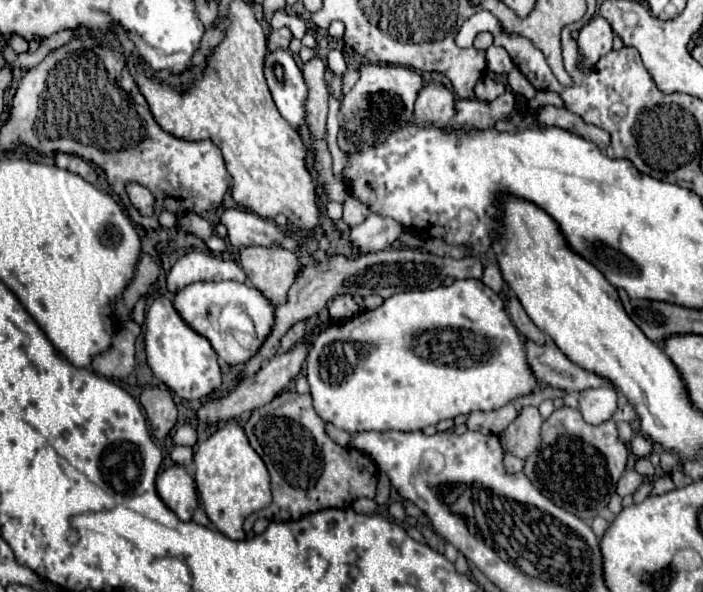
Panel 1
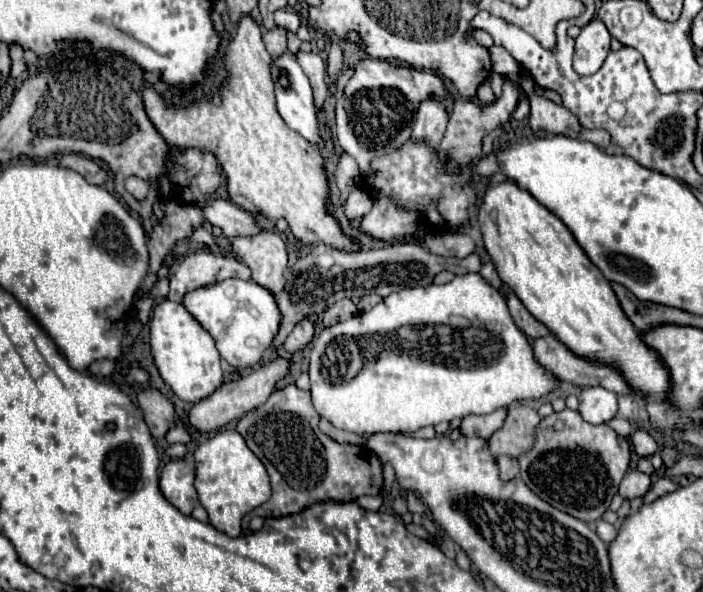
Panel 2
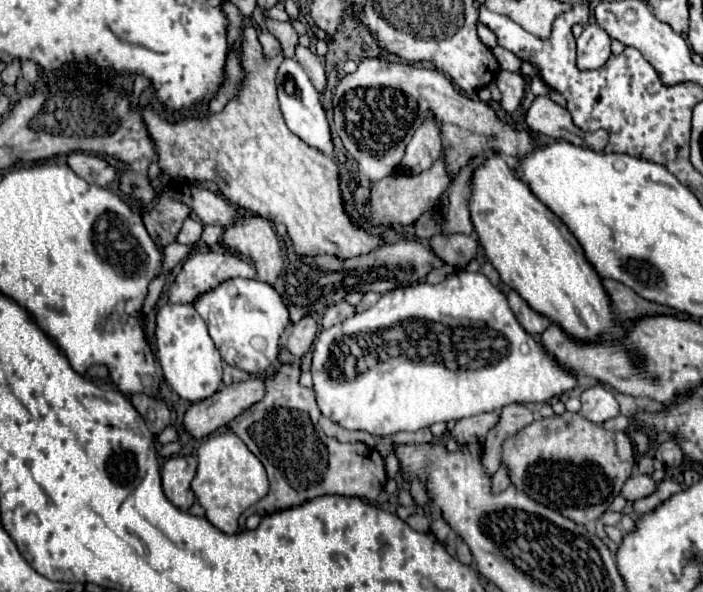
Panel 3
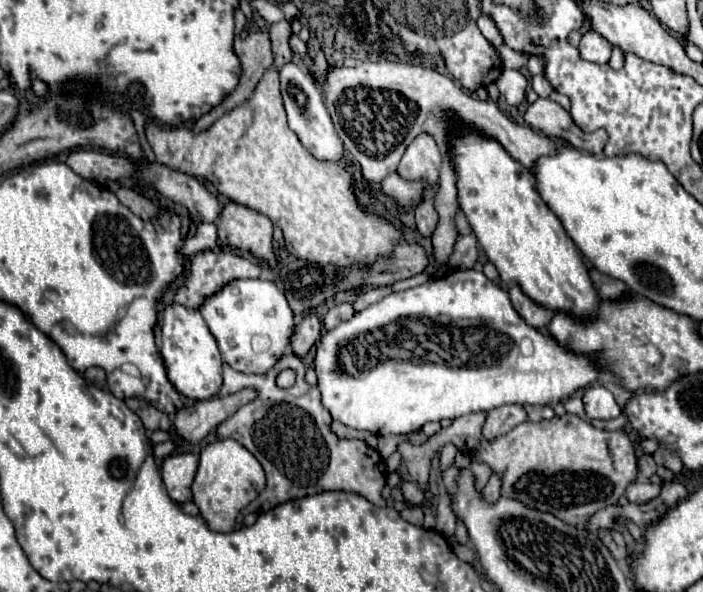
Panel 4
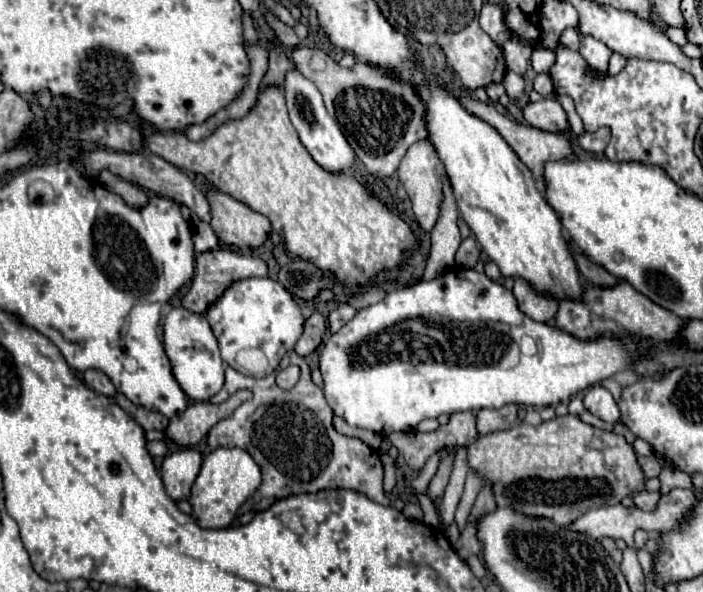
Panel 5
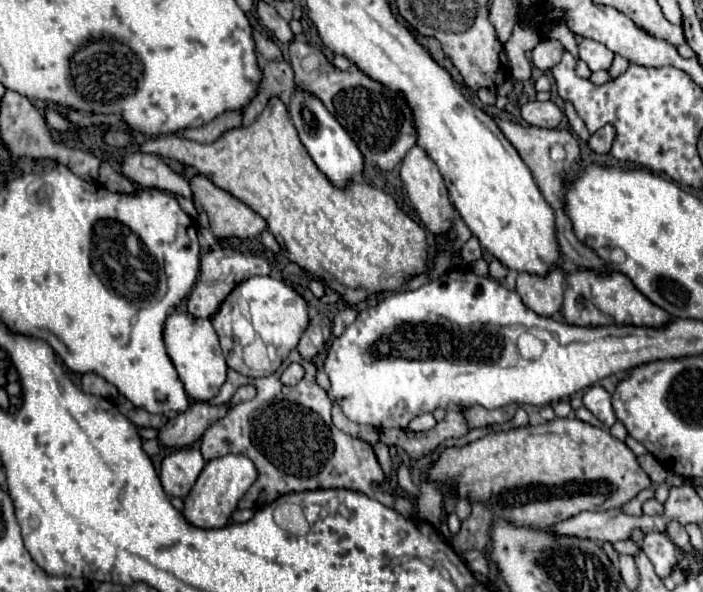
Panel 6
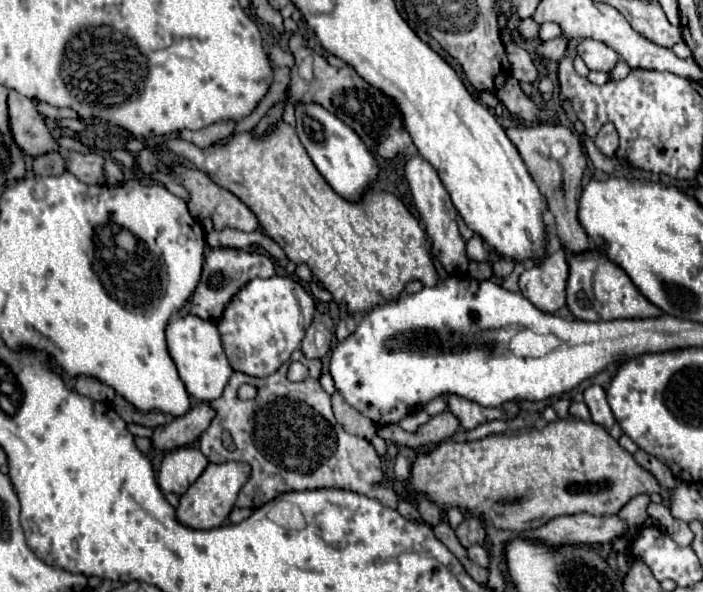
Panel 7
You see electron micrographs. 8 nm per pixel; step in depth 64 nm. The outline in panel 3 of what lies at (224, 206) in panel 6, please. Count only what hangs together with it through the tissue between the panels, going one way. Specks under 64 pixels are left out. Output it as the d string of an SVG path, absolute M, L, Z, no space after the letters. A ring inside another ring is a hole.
M238 212L234 222L224 228L222 240L234 252L248 256L258 270L258 280L274 284L282 270L282 254L274 228L262 216Z

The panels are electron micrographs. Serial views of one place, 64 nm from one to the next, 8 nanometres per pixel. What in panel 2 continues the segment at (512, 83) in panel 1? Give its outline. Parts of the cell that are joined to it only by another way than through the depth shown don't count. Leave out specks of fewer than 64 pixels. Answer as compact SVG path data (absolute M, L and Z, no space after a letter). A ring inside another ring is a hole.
M522 72L519 73L516 84L530 100L530 120L528 122L534 132L544 130L548 134L560 134L560 136L568 136L574 140L592 142L602 150L610 144L610 136L606 130L586 130L578 124L576 116L568 112L564 106L558 106L552 100L538 96L534 90L534 81L526 78Z

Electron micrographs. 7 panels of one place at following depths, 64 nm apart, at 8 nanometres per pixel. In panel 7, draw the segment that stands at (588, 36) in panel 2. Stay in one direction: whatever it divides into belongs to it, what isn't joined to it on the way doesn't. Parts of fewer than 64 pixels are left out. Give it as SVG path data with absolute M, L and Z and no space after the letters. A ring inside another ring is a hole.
M592 38L580 40L576 46L576 54L584 60L584 64L590 70L602 70L602 72L610 72L620 60L620 54L616 50Z

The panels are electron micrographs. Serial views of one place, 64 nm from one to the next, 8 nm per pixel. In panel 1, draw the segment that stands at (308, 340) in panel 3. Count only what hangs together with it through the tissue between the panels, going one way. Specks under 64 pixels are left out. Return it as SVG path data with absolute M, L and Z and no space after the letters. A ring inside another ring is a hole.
M296 322L282 338L282 350L292 350L298 342L302 342L304 336L306 336L306 322Z

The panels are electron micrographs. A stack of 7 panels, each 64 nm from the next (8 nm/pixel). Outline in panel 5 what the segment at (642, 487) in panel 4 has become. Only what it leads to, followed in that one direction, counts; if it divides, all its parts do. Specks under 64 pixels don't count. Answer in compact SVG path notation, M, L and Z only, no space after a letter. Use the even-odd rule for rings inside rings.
M642 490L640 494L634 494L634 502L636 502L636 506L640 508L640 510L646 510L646 512L652 512L652 510L656 510L656 506L658 506L658 494L660 492L646 492L646 490Z

